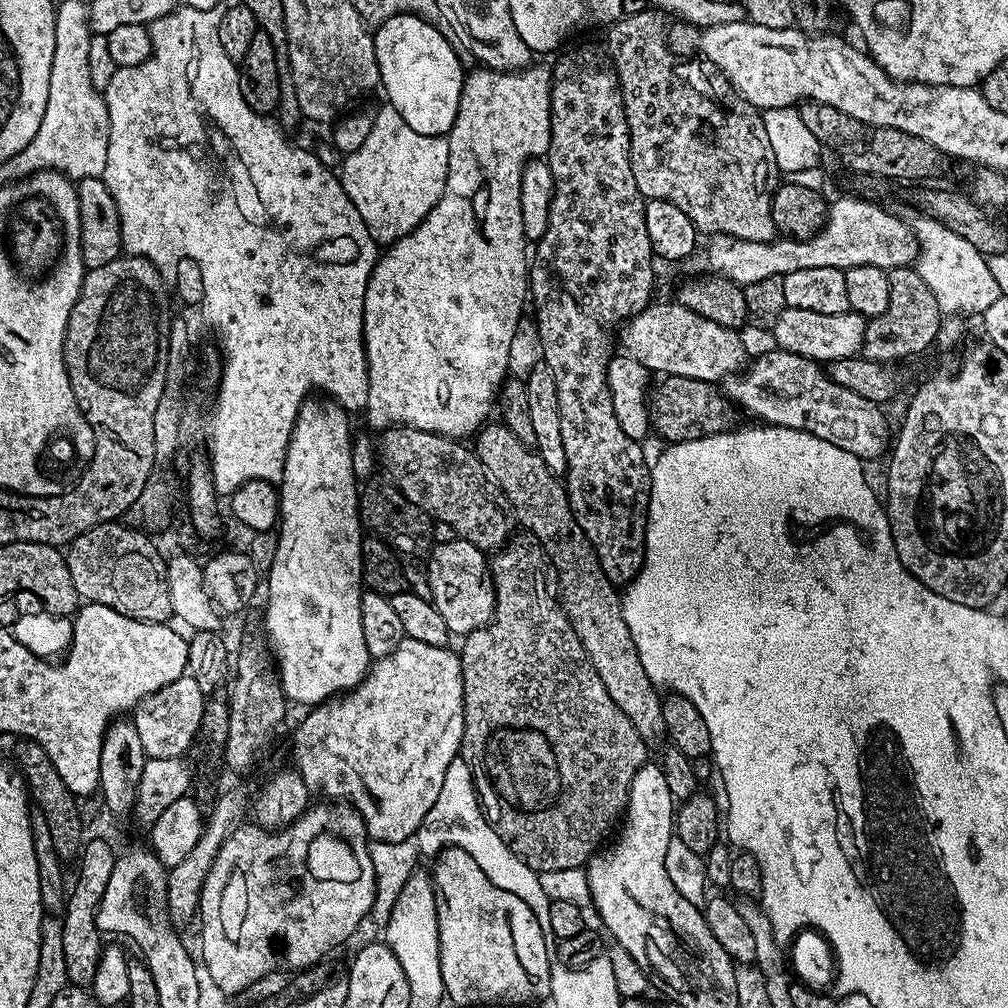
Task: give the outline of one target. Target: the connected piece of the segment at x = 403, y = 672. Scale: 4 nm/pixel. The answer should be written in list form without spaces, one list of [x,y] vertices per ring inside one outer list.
[[[405,640],[389,656],[375,661],[360,685],[350,692],[317,704],[292,736],[295,767],[309,793],[345,796],[353,804],[373,841],[396,844],[413,839],[430,806],[438,802],[446,766],[460,755],[464,733],[464,683],[460,657],[451,647],[435,648],[422,641]]]

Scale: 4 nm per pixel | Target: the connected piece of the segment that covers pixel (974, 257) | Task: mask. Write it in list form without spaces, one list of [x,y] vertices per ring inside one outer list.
[[[923,214],[911,221],[912,230],[920,242],[920,251],[914,267],[922,274],[922,282],[930,286],[934,298],[938,298],[938,306],[944,314],[965,314],[976,312],[983,314],[994,300],[1000,297],[998,282],[994,282],[994,274],[990,274],[988,257],[979,252],[962,234],[954,234],[942,222]]]

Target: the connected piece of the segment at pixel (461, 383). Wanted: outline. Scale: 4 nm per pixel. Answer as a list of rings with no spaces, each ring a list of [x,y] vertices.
[[[483,66],[477,67],[477,72],[469,71],[464,78],[462,86],[462,94],[458,102],[458,114],[454,118],[454,128],[451,128],[447,134],[448,149],[450,150],[450,166],[446,174],[446,190],[442,190],[442,198],[438,198],[438,202],[434,206],[434,210],[430,210],[430,214],[426,214],[426,218],[414,229],[410,234],[406,234],[401,240],[396,240],[393,244],[387,245],[379,253],[374,270],[370,274],[370,282],[366,286],[366,298],[364,299],[364,353],[366,354],[366,362],[368,363],[368,407],[366,415],[368,415],[368,424],[372,428],[380,428],[379,430],[387,430],[393,425],[404,425],[409,428],[417,428],[420,432],[436,432],[439,436],[448,436],[452,440],[463,441],[465,438],[475,437],[476,433],[489,423],[490,414],[493,415],[494,405],[497,403],[497,396],[500,393],[500,386],[509,375],[508,363],[512,360],[512,343],[516,340],[516,327],[520,324],[520,315],[524,312],[524,299],[527,301],[530,296],[528,287],[528,274],[530,271],[530,252],[526,247],[526,241],[522,230],[522,203],[519,197],[520,183],[522,182],[524,168],[527,167],[529,160],[547,157],[548,147],[550,146],[550,138],[552,137],[552,74],[547,67],[536,68],[530,66],[526,69],[514,72],[498,72],[491,68]]]

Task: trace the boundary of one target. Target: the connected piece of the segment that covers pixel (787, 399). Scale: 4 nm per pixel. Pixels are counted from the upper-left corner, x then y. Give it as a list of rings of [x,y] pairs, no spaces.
[[[771,351],[756,361],[753,359],[743,371],[727,381],[726,395],[737,409],[745,408],[765,425],[809,432],[826,442],[834,442],[834,446],[850,450],[850,454],[865,462],[871,462],[883,452],[885,455],[890,436],[888,440],[888,420],[881,405],[834,382],[815,360],[789,352]]]

